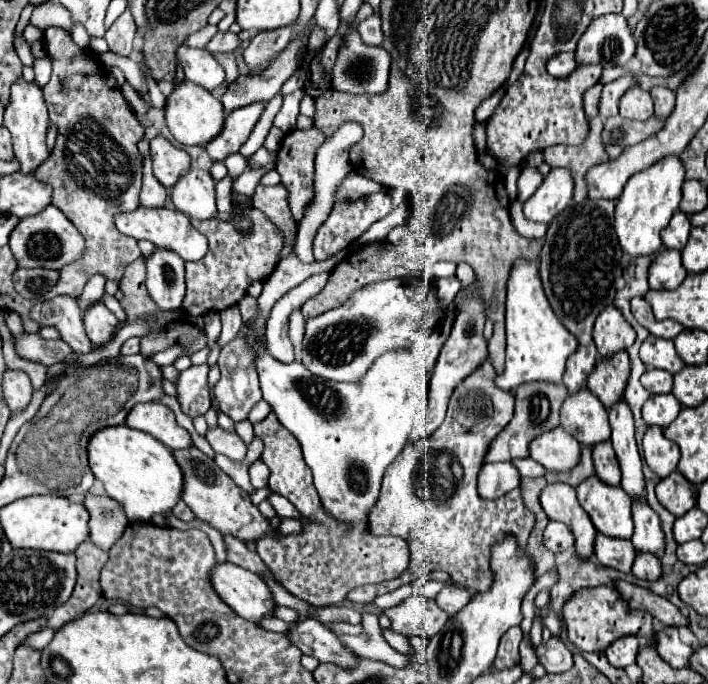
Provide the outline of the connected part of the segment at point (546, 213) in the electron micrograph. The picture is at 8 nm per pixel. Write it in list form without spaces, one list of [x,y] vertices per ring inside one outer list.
[[[551,169],[543,179],[543,185],[523,205],[523,213],[529,221],[549,223],[573,201],[573,179],[567,169]]]

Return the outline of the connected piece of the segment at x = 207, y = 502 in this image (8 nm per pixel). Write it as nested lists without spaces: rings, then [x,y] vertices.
[[[193,445],[193,447],[187,447],[185,451],[171,451],[171,453],[183,471],[185,483],[183,483],[181,499],[193,509],[197,519],[203,519],[203,521],[211,523],[215,529],[219,529],[221,533],[231,533],[245,543],[257,541],[261,535],[273,531],[269,525],[269,519],[265,519],[259,513],[259,509],[251,503],[249,495],[245,501],[241,487],[237,487],[229,475],[225,475],[221,469],[217,469],[215,461],[211,457],[207,457],[201,449],[197,449]]]

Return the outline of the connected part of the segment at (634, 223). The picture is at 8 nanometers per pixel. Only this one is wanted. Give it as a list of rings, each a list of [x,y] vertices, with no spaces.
[[[667,155],[665,159],[653,163],[653,167],[639,171],[627,181],[615,207],[615,231],[623,253],[631,257],[641,257],[655,253],[663,247],[661,231],[667,227],[673,213],[679,209],[683,195],[681,191],[683,181],[685,181],[685,165],[681,163],[679,155]]]

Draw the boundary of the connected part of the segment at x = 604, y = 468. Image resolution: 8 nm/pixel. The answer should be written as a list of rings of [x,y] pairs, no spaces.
[[[609,439],[605,443],[597,443],[593,447],[593,463],[595,463],[595,475],[601,481],[605,481],[609,485],[619,485],[621,467],[617,463],[617,455],[615,455]]]

